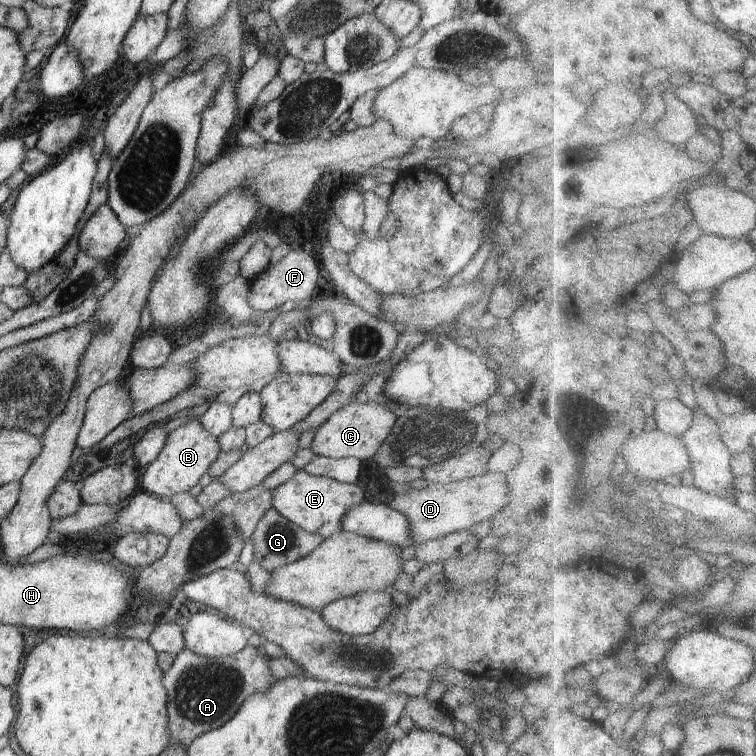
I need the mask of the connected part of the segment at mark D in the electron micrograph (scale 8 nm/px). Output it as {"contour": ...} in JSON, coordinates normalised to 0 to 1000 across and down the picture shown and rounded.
{"contour":[[[646,622],[640,627],[589,642],[585,639],[567,639],[563,646],[556,648],[542,646],[541,649],[532,653],[522,652],[521,659],[513,664],[513,668],[541,687],[544,693],[544,717],[550,721],[554,717],[574,714],[612,698],[622,700],[627,693],[632,693],[632,690],[648,689],[665,669],[669,669],[673,656],[675,648],[669,627],[652,626]]]}

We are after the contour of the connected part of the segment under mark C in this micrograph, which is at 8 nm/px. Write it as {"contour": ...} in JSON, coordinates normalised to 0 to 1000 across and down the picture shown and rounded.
{"contour":[[[468,529],[440,545],[437,553],[419,566],[410,595],[417,602],[440,607],[452,604],[468,604],[478,610],[492,607],[512,577],[517,574],[524,554],[524,546],[508,536],[493,532],[475,533]]]}

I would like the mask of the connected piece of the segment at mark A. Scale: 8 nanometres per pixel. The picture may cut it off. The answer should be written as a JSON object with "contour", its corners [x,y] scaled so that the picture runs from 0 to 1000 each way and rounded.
{"contour":[[[325,853],[300,869],[271,869],[243,857],[216,888],[214,905],[221,913],[224,984],[249,987],[271,968],[292,962],[337,915],[354,913],[366,897],[357,889],[357,870],[341,865],[339,856]]]}

